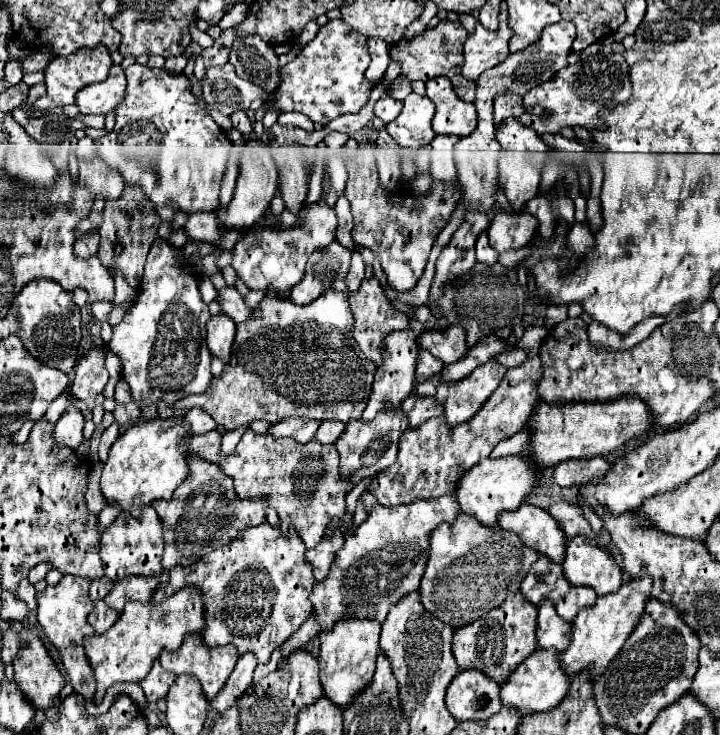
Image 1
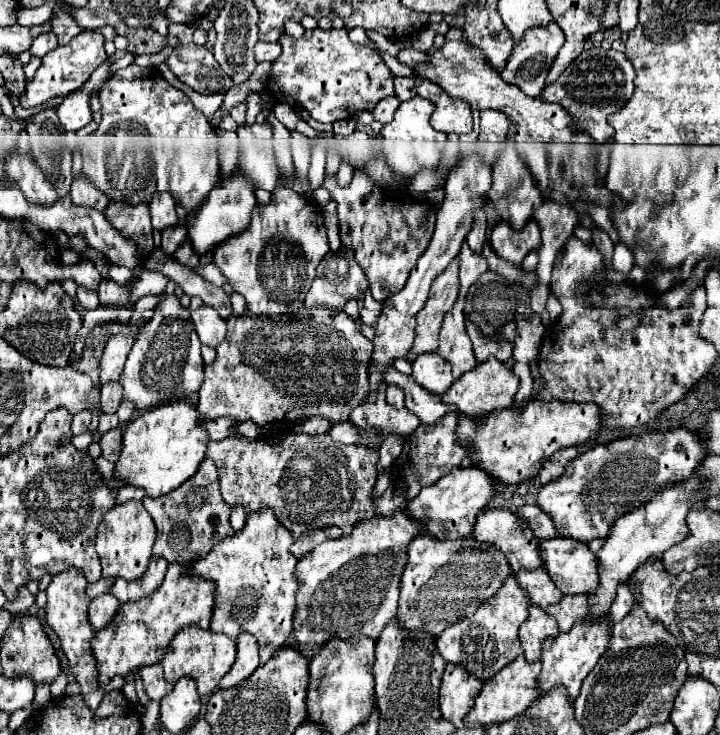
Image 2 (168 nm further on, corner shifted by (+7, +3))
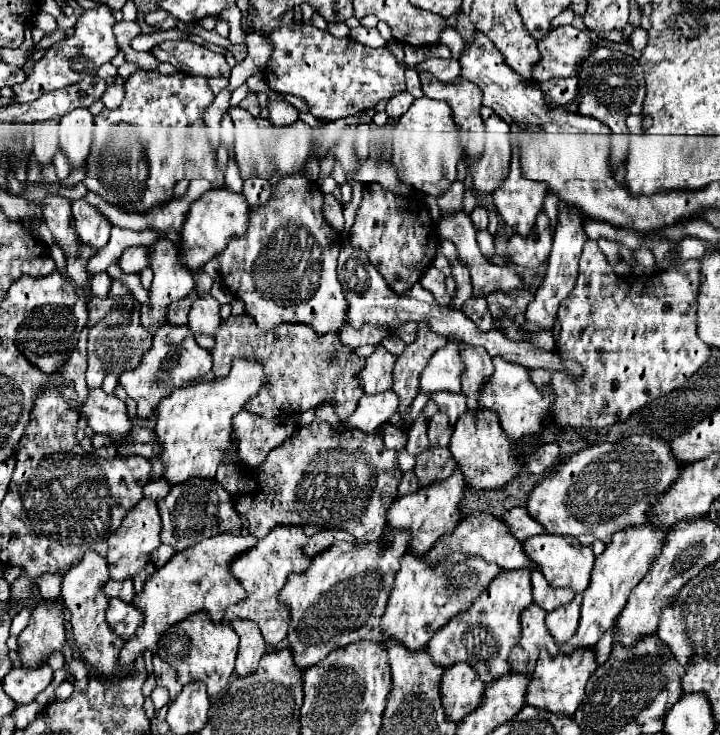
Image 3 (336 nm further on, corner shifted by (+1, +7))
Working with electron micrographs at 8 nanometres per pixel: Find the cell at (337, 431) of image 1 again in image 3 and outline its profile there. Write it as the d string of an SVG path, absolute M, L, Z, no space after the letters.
M385 423L383 431L385 431L385 445L389 449L395 449L395 451L405 449L405 445L407 445L407 433L405 431L401 431L389 423Z

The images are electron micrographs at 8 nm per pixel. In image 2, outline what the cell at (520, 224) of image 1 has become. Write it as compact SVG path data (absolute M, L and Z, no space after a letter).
M529 219L523 229L513 229L509 223L499 221L493 227L491 237L489 237L491 249L499 257L503 257L515 265L521 265L523 257L531 249L537 249L539 243L541 243L541 231L539 231L537 221L533 221L533 219Z

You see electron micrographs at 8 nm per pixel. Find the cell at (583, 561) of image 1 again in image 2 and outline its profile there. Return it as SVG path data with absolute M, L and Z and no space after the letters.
M553 537L553 539L541 541L541 549L545 557L543 561L545 571L565 595L591 593L593 589L599 587L599 561L587 543L571 539L571 537Z

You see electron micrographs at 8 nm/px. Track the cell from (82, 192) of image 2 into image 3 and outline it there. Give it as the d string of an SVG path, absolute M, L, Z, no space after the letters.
M85 199L73 201L73 219L75 231L83 243L91 245L93 249L101 249L107 245L113 225Z

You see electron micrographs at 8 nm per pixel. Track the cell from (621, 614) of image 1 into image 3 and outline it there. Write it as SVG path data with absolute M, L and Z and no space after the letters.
M543 649L543 653L539 653L533 677L527 685L525 705L537 707L537 709L547 709L555 715L573 717L573 713L577 711L577 707L583 699L585 683L591 677L591 673L595 671L595 667L597 667L595 655L591 649L579 649L579 653L571 653L571 655L557 655L555 659L549 659L547 649Z

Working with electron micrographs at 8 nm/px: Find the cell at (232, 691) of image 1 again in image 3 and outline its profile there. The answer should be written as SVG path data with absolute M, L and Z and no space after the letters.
M233 619L231 627L239 635L239 655L237 655L237 665L235 673L239 677L247 677L247 673L257 669L259 659L265 655L265 641L259 633L259 627L251 621L245 619Z

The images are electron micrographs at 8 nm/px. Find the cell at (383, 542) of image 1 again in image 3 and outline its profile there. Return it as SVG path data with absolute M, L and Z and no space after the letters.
M395 533L391 549L383 551L383 541L371 545L339 543L327 553L313 557L307 573L291 575L279 593L283 605L289 607L289 649L299 669L313 667L331 651L349 643L369 639L381 641L379 621L385 613L393 579L399 571L399 559L407 551L407 533Z

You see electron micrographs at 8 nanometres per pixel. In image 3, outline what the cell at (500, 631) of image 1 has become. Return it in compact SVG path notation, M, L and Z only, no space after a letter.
M531 569L501 571L465 611L455 615L433 635L427 653L439 667L451 667L461 661L471 665L479 679L489 685L509 673L507 653L515 647L515 641L519 641L519 613L531 603Z

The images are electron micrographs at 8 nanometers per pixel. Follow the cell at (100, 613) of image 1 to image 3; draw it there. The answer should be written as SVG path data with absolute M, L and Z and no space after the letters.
M109 601L107 623L119 637L127 641L135 633L135 629L143 623L143 613L137 607L127 605L125 601Z

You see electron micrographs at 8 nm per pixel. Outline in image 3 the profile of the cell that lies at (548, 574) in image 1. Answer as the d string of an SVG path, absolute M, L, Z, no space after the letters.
M533 571L531 581L533 581L533 603L543 607L545 611L553 611L561 605L567 605L575 597L571 589L551 589L551 585L547 585L545 577L539 571Z

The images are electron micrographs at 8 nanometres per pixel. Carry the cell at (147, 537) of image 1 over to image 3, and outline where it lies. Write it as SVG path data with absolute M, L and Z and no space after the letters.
M143 499L131 513L127 513L127 517L121 521L121 527L109 537L107 561L111 579L123 581L143 571L147 567L149 555L161 545L159 533L161 533L161 517L157 511L157 503L153 499Z

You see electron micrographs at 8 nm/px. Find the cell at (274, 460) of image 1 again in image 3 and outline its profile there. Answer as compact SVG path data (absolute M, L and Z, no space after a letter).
M313 421L311 425L299 427L279 449L275 449L259 473L235 461L221 465L215 479L231 493L235 509L249 519L249 533L255 537L265 537L275 525L299 525L307 535L323 529L343 529L359 541L371 543L385 533L387 509L397 499L401 477L397 451L383 445L383 427L377 427L375 433L363 433L359 429L339 433L329 423Z

